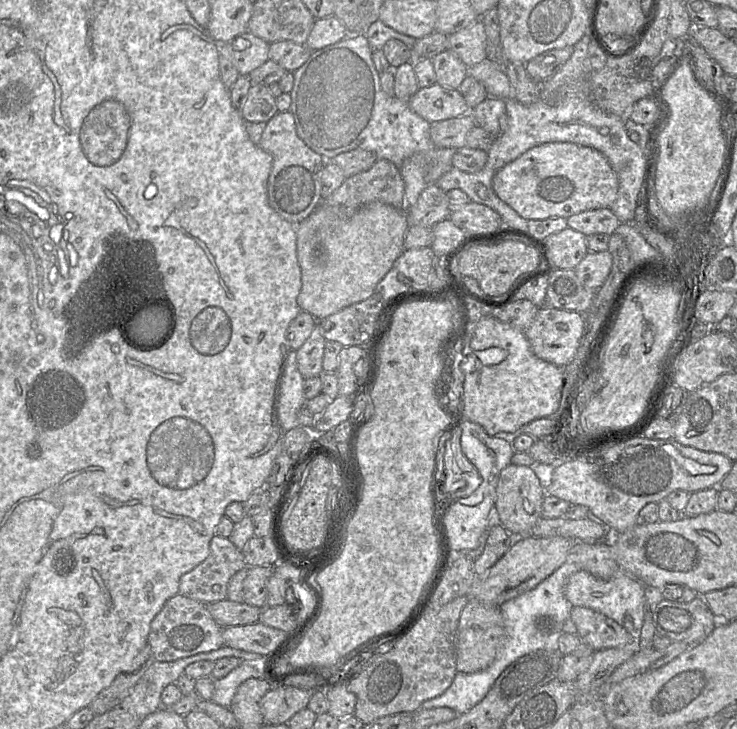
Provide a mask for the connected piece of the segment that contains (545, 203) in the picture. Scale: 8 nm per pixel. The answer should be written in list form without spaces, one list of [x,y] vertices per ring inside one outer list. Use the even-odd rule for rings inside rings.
[[[547,142],[530,148],[500,168],[492,178],[498,197],[527,220],[568,218],[582,211],[609,207],[616,199],[618,177],[598,150],[572,142]]]

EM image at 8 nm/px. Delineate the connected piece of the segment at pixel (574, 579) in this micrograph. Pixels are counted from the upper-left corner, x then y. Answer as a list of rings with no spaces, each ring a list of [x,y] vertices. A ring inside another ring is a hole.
[[[579,570],[569,578],[564,594],[573,606],[593,609],[616,621],[621,626],[624,616],[628,614],[633,620],[636,638],[638,638],[647,607],[646,587],[631,575],[620,571],[612,578],[603,580],[585,570]]]

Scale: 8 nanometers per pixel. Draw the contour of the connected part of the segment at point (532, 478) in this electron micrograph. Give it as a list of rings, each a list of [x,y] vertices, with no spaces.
[[[509,464],[500,472],[496,488],[495,521],[513,537],[530,536],[532,527],[541,518],[545,495],[545,489],[531,467]]]

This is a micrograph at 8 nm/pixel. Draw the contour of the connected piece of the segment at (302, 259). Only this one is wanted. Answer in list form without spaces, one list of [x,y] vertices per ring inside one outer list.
[[[321,200],[318,207],[296,228],[297,260],[301,269],[302,287],[297,297],[301,311],[310,313],[316,320],[337,313],[345,307],[364,301],[375,293],[380,280],[392,269],[404,250],[404,240],[409,228],[404,210],[373,202],[359,209],[327,206]]]

